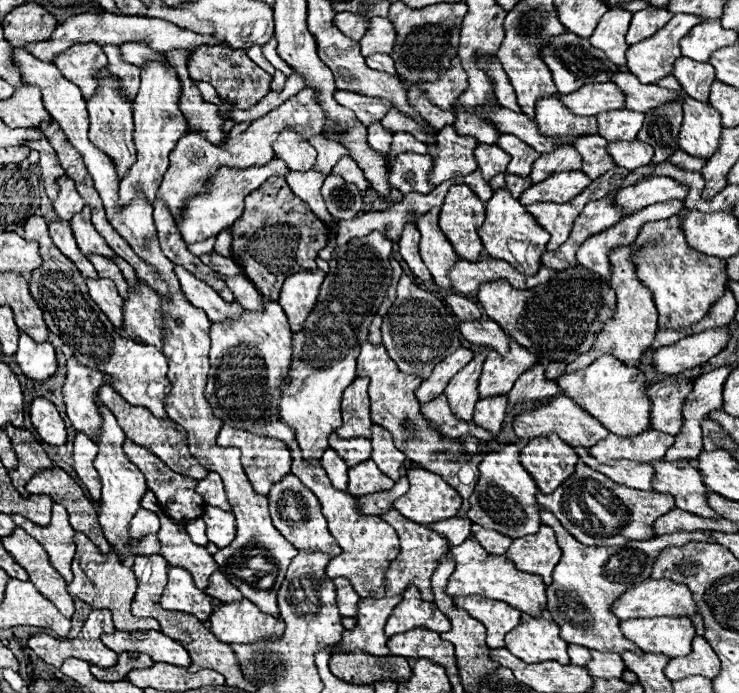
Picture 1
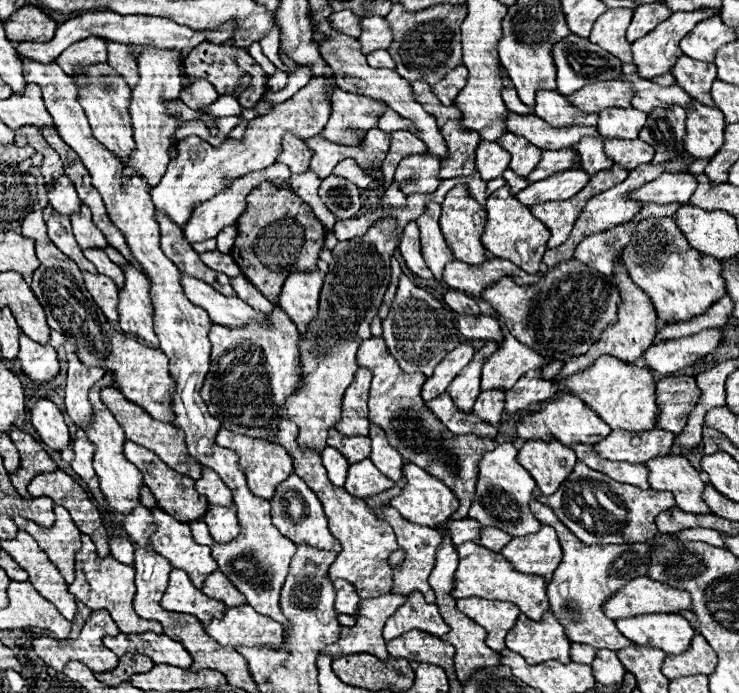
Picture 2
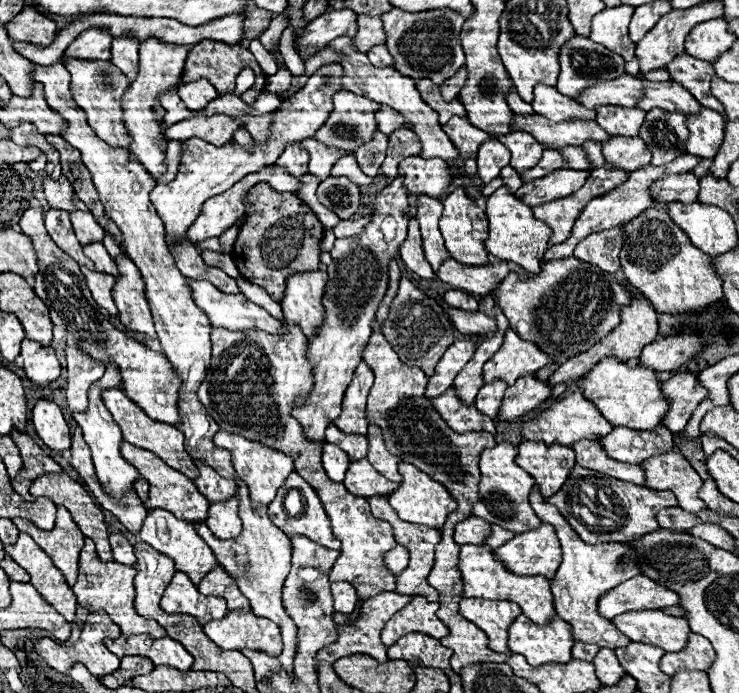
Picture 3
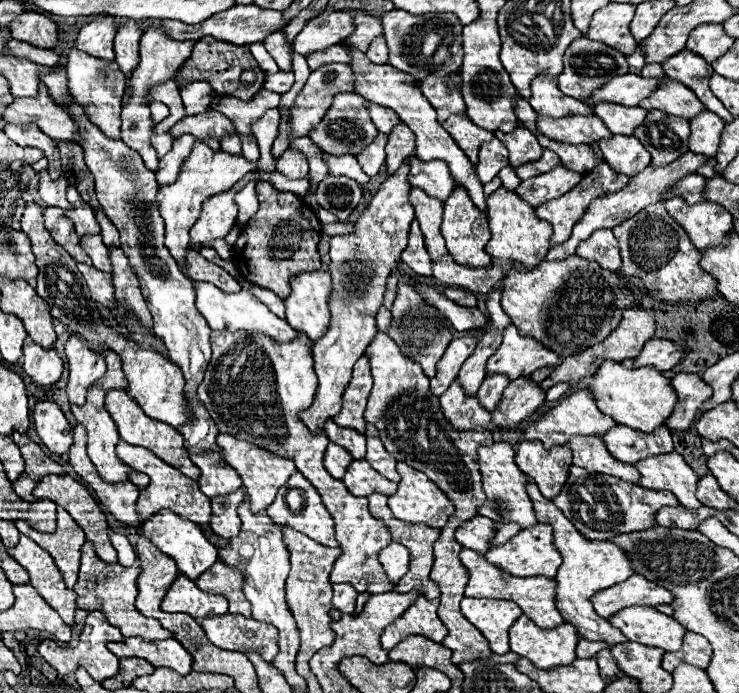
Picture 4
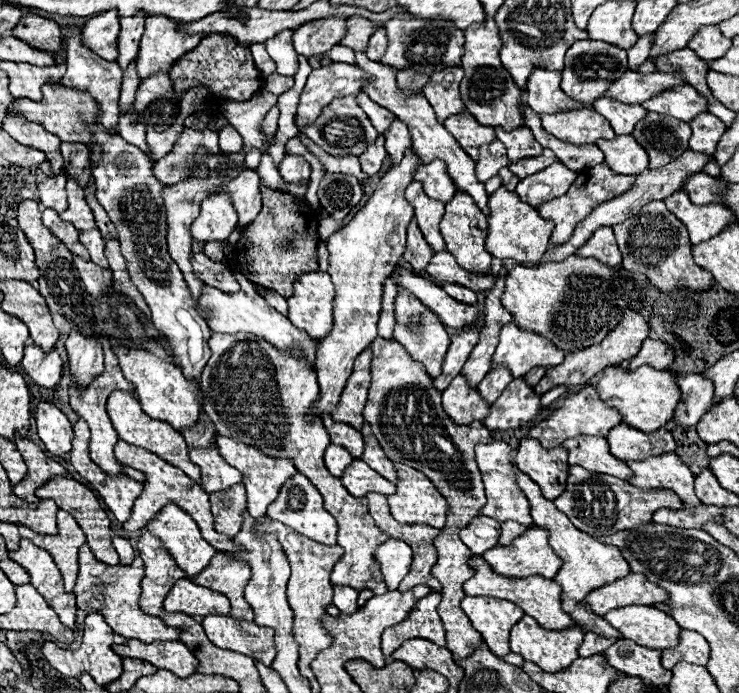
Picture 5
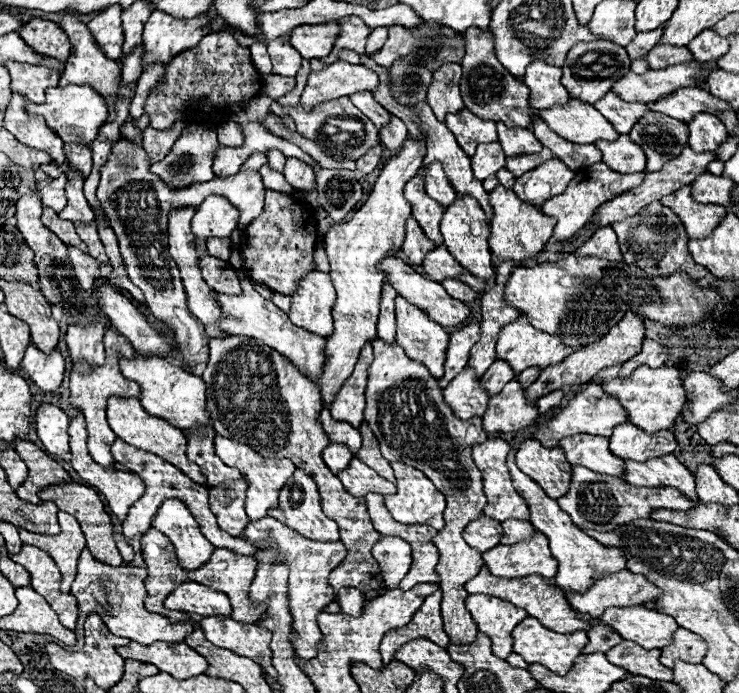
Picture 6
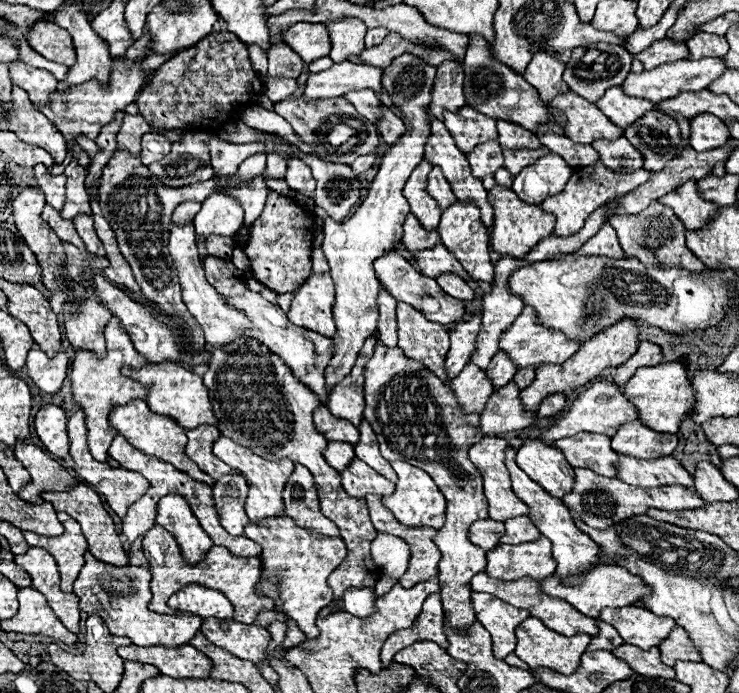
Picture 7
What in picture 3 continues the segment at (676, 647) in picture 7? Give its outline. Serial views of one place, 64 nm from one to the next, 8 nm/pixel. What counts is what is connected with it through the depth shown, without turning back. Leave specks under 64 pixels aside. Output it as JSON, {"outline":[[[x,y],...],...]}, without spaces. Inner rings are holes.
{"outline":[[[690,634],[684,650],[680,652],[666,652],[660,668],[664,674],[674,676],[676,670],[680,668],[690,668],[690,670],[708,670],[716,658],[714,648],[706,638],[700,634]]]}

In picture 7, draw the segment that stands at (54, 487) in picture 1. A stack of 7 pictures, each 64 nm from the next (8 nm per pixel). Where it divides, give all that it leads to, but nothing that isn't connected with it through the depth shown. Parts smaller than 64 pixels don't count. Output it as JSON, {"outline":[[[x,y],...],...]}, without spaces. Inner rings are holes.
{"outline":[[[78,484],[76,488],[66,490],[66,492],[44,492],[42,498],[44,498],[46,502],[50,502],[50,504],[56,508],[56,512],[66,512],[66,514],[70,514],[70,516],[82,526],[84,536],[86,536],[86,540],[88,540],[88,550],[90,550],[90,554],[92,554],[94,558],[98,558],[100,562],[112,564],[112,566],[126,566],[126,564],[130,562],[128,554],[126,554],[124,548],[122,548],[120,536],[118,536],[118,532],[116,532],[116,528],[114,528],[114,522],[112,522],[110,514],[104,510],[104,504],[102,504],[102,500],[100,500],[100,496],[98,496],[92,488],[88,488],[88,486],[84,486],[84,484]]]}

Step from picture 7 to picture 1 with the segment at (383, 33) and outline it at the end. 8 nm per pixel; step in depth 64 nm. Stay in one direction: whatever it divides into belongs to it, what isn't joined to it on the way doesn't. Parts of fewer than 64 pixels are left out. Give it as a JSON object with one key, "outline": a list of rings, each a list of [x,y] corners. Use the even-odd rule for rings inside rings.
{"outline":[[[370,54],[366,58],[366,64],[374,70],[386,70],[388,74],[396,74],[396,68],[394,68],[394,60],[388,56],[388,54]]]}

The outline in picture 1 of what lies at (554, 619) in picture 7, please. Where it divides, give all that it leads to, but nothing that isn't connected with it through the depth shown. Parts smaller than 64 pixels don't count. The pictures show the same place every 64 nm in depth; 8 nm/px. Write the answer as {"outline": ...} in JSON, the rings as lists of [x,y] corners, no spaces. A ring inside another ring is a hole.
{"outline":[[[466,540],[462,542],[462,546],[452,546],[450,556],[456,560],[456,570],[448,580],[446,594],[450,596],[478,594],[490,600],[502,600],[534,618],[538,618],[538,614],[542,614],[542,610],[546,608],[546,594],[544,594],[546,584],[542,582],[542,578],[536,574],[520,572],[514,566],[514,562],[510,562],[506,556],[488,554],[476,540]]]}

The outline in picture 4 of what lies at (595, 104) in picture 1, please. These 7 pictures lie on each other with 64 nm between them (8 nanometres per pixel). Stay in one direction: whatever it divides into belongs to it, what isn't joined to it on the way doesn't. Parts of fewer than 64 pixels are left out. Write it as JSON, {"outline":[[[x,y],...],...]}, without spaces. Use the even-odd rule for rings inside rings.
{"outline":[[[622,74],[622,78],[614,78],[614,82],[608,82],[600,90],[596,90],[586,104],[594,106],[598,102],[614,102],[622,106],[638,106],[644,98],[648,98],[662,82],[668,78],[644,78],[640,74]]]}

